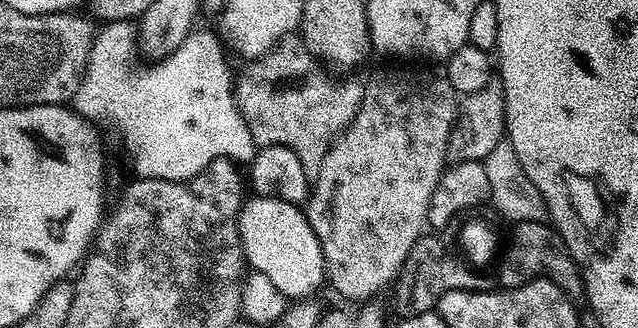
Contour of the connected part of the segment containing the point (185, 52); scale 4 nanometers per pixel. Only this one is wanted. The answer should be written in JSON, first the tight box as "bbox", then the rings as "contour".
{"bbox":[72,22,256,182],"contour":[[[129,22],[105,23],[94,35],[86,70],[73,96],[72,106],[87,120],[107,122],[122,137],[122,146],[134,165],[133,173],[137,177],[183,182],[218,158],[228,158],[235,164],[253,162],[256,147],[246,121],[238,111],[235,79],[226,82],[226,78],[218,78],[218,74],[222,74],[222,66],[214,66],[214,70],[194,70],[194,62],[198,62],[198,58],[214,58],[214,54],[198,50],[191,34],[180,48],[176,48],[176,52],[167,58],[157,59],[153,64],[146,64],[143,70],[134,70],[134,54],[136,58],[135,27]]]}

